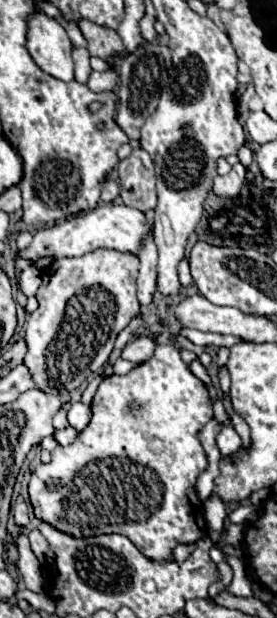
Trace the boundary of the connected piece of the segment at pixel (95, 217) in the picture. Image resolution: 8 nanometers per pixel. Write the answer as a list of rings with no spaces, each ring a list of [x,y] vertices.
[[[99,205],[93,211],[81,213],[71,219],[63,219],[55,227],[39,229],[35,233],[33,245],[19,251],[19,255],[33,259],[33,261],[39,257],[47,257],[47,255],[61,259],[61,257],[85,255],[99,247],[137,253],[137,245],[141,245],[143,235],[145,235],[145,217],[141,217],[141,211],[127,207],[127,205]]]

